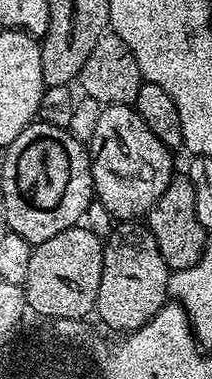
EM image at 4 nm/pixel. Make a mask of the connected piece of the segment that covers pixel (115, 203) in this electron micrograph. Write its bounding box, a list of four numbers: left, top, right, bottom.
[87,104,175,222]

